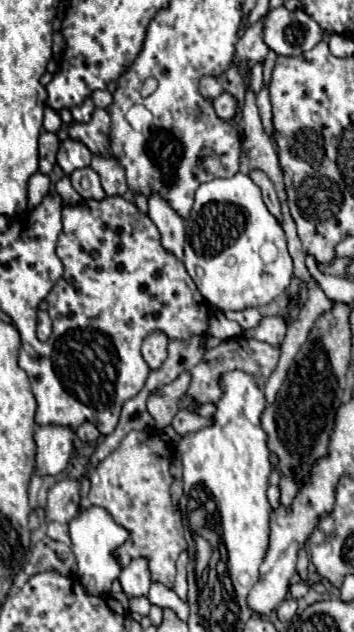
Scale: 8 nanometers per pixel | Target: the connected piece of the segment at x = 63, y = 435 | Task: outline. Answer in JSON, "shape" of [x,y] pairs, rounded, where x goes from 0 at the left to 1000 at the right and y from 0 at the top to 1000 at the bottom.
{"shape":[[[127,671],[99,680],[105,734],[116,750],[167,750],[184,744],[206,715],[212,680],[195,674]]]}

